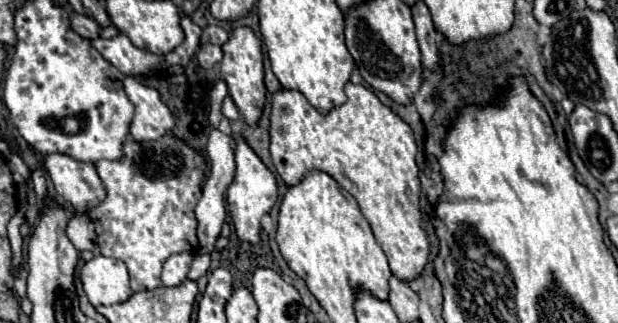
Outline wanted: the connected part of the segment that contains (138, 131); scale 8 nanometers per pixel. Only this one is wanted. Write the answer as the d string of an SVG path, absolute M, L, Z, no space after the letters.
M127 77L123 85L127 97L135 105L135 117L131 123L131 137L135 141L155 141L175 129L175 117L161 101L157 89L139 83L135 77Z

